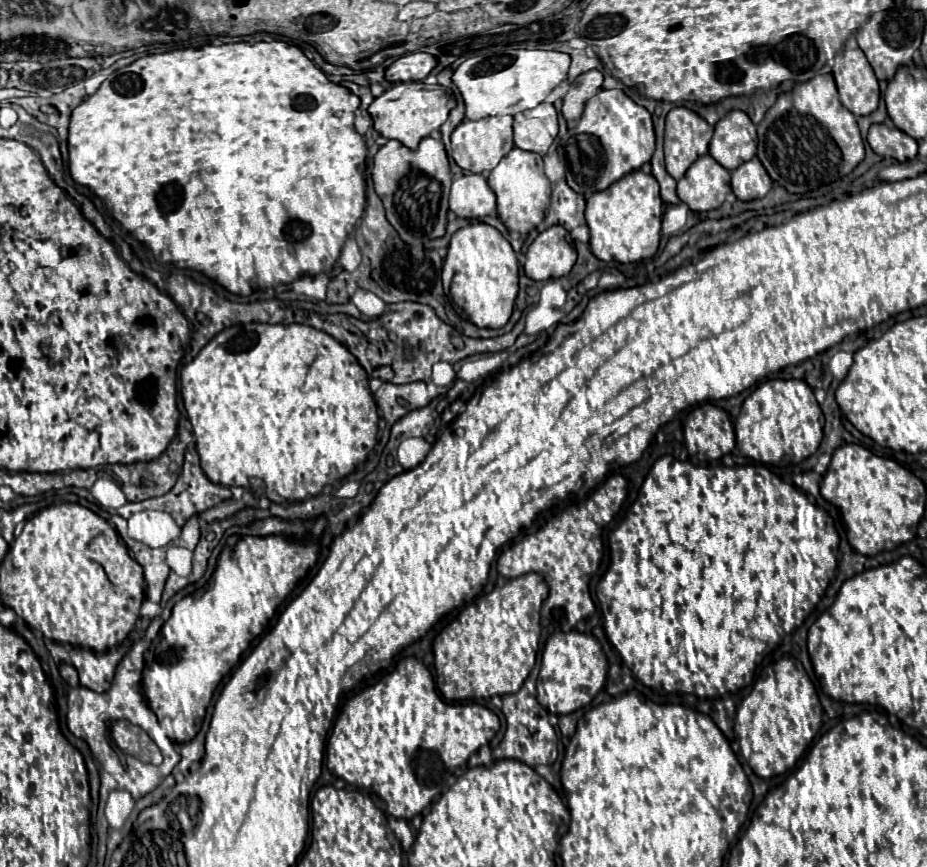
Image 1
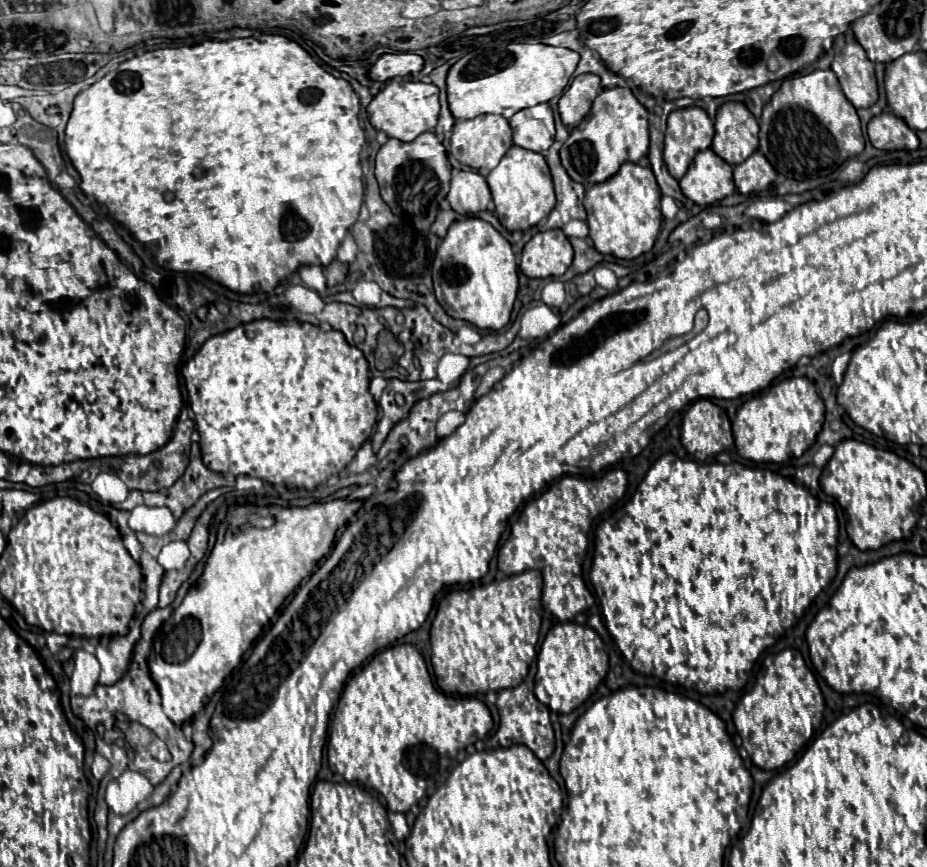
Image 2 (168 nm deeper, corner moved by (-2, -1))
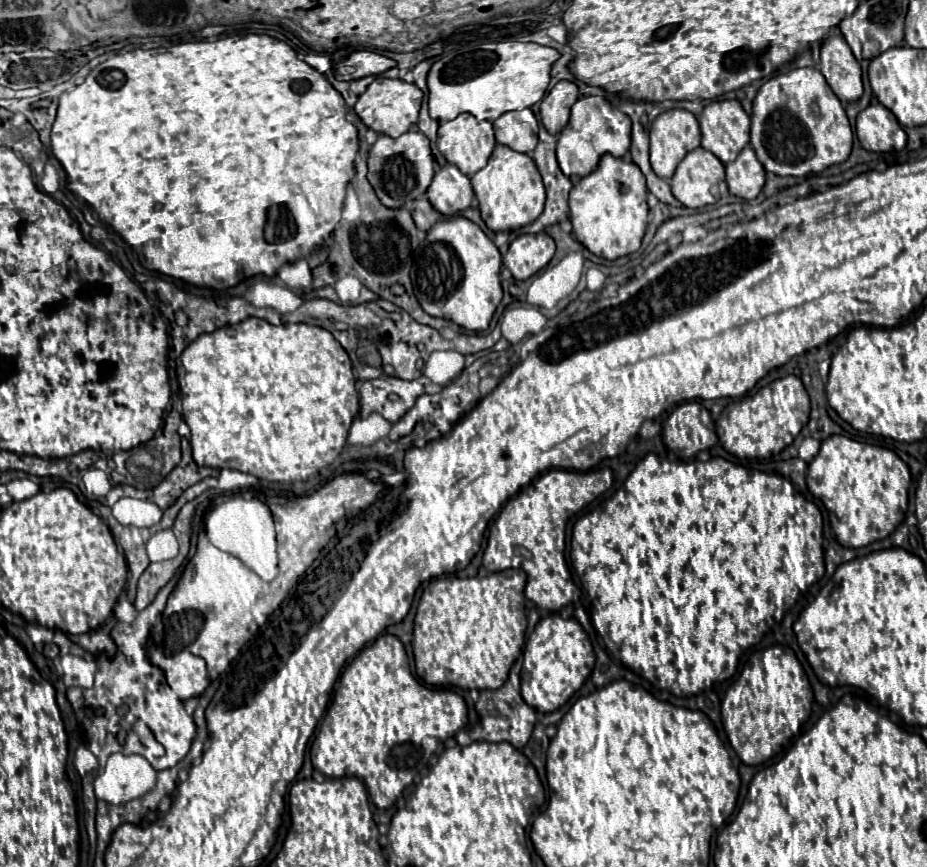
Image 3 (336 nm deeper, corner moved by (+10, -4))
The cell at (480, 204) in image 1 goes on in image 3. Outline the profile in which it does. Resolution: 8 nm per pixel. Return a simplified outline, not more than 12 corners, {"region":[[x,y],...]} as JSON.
{"region":[[454,165],[432,179],[428,201],[442,215],[470,207],[470,179]]}

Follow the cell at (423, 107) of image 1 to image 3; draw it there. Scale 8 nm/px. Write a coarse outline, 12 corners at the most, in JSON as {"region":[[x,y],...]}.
{"region":[[376,77],[354,111],[364,125],[400,137],[418,123],[422,91]]}

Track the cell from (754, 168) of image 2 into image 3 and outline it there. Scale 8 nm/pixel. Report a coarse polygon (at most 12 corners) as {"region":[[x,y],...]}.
{"region":[[752,147],[726,163],[732,195],[756,199],[766,171]]}

